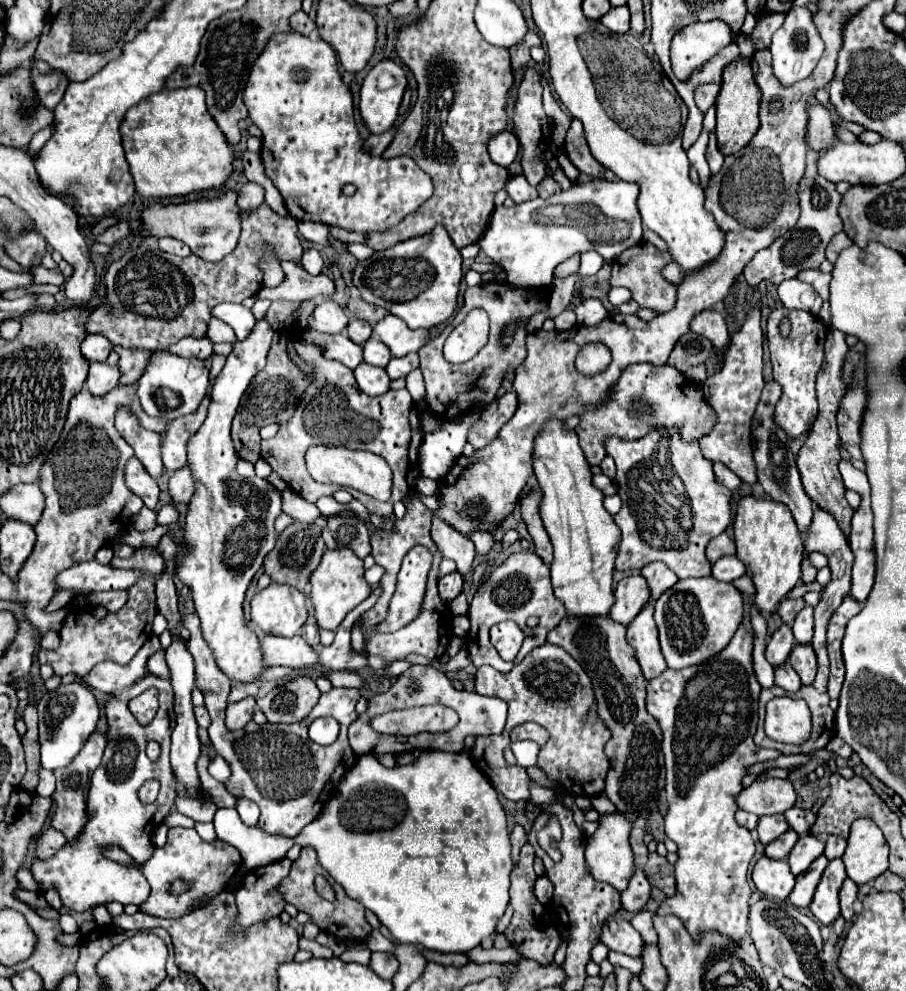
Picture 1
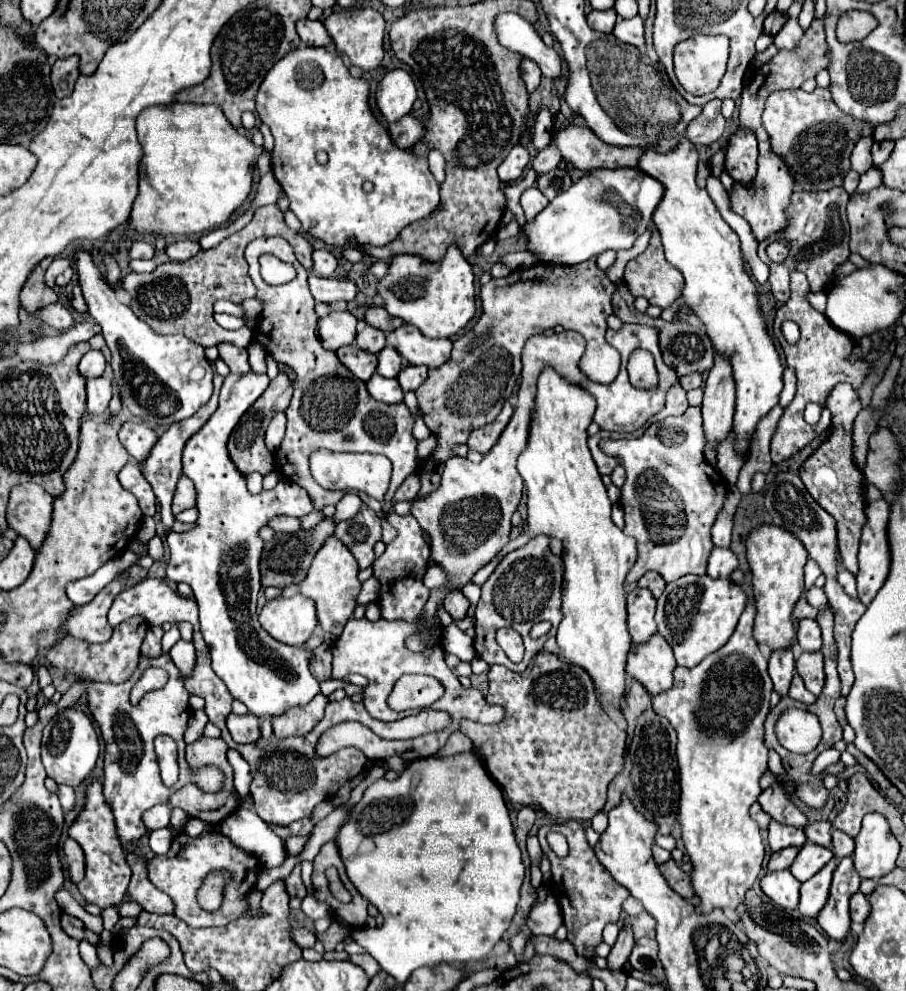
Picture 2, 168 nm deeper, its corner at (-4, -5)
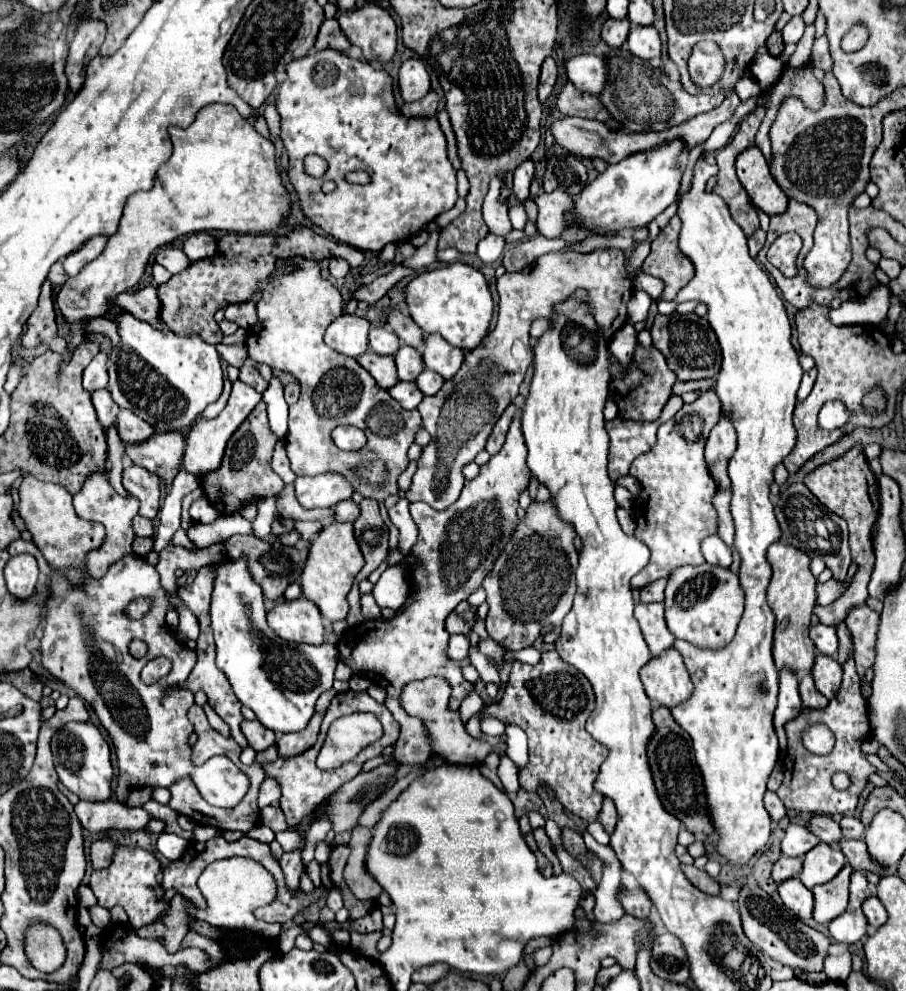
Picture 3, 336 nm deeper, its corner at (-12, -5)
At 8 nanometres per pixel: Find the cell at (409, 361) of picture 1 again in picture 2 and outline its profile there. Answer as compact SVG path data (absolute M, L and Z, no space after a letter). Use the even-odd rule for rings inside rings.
M406 366L398 374L398 382L402 390L416 390L428 376L428 368L424 366Z

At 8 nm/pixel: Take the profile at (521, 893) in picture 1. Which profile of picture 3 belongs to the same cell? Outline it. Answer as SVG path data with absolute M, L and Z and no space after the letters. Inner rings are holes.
M534 828L534 838L536 838L536 844L538 844L538 848L542 850L542 854L546 854L546 858L554 862L554 860L556 860L556 854L554 854L554 850L552 850L550 838L546 836L544 828Z

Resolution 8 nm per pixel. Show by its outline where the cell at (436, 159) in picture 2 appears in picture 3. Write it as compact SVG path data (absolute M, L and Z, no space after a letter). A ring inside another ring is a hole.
M430 90L420 102L404 102L400 110L404 116L434 116L436 106L438 106L438 94Z

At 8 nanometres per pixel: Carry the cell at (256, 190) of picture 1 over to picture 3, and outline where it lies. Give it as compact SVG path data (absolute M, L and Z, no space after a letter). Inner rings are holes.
M275 101L266 105L263 116L270 130L269 140L275 143L281 132L281 117L277 111Z

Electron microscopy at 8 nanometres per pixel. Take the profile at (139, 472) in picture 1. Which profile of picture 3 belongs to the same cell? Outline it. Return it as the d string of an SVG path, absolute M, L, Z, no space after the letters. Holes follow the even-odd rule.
M128 466L122 472L122 484L140 502L138 514L154 520L160 510L160 478L140 466Z

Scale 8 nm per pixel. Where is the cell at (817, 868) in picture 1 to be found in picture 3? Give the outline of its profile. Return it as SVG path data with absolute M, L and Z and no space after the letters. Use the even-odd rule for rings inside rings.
M844 866L844 870L840 870L840 874L832 882L812 888L812 892L814 892L814 920L816 922L828 924L846 910L848 884L850 884L852 872L854 872L852 866Z

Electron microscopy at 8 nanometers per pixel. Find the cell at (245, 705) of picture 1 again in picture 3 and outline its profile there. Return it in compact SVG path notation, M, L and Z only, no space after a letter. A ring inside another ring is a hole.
M244 720L244 722L242 722L242 732L244 732L248 744L250 744L256 752L262 752L262 750L266 750L268 746L274 746L274 744L276 744L274 732L268 730L266 726L262 726L258 720L254 720L254 722Z

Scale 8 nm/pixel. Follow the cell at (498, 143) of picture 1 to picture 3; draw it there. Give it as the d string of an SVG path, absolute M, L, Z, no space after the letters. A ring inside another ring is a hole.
M524 160L516 170L514 170L514 194L518 202L524 202L530 196L530 184L534 180L534 162Z

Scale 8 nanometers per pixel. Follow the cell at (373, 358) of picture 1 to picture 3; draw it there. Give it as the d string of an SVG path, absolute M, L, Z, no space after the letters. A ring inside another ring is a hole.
M400 346L396 352L396 368L398 368L398 378L406 382L414 382L414 378L424 370L424 360L422 354L412 348L412 346Z

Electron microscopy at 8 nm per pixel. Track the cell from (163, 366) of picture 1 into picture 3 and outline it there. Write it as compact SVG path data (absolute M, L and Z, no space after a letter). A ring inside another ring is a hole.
M122 314L116 318L120 328L120 344L110 352L108 358L108 374L110 374L110 394L112 400L148 424L152 424L158 432L174 432L186 426L192 426L196 418L204 412L208 404L212 404L222 392L222 368L220 356L216 346L202 342L196 336L176 336L176 334L162 334L160 330L152 328L148 322L136 320L132 314Z

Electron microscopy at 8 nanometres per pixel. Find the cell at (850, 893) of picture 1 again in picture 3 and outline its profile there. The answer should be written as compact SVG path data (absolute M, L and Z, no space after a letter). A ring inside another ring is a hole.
M870 896L870 898L862 904L862 910L864 910L866 918L868 918L868 924L874 926L874 928L880 928L880 926L886 924L886 920L888 920L888 912L886 912L886 908L882 906L882 902L880 902L876 896Z

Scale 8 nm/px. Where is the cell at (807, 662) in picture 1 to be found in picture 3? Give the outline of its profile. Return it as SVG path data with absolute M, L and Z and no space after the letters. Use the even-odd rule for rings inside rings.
M818 654L814 668L812 668L812 676L816 682L816 688L828 698L832 700L840 688L842 682L842 666L834 656L824 656Z

